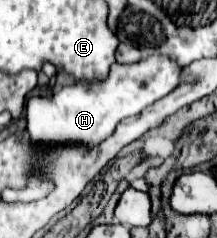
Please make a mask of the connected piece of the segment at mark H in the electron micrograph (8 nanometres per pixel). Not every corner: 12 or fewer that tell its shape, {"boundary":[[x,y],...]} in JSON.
{"boundary":[[166,55],[114,63],[88,91],[30,97],[34,149],[94,149],[180,83]]}

